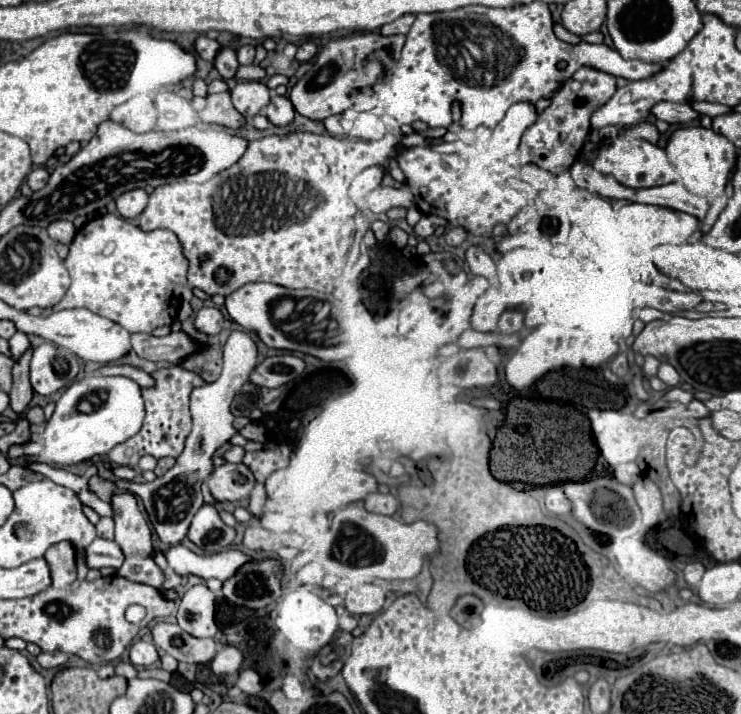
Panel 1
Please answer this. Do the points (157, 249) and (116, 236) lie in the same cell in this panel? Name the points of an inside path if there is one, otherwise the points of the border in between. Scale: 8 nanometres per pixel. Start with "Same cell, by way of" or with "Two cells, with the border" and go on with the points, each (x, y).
Same cell, by way of (151, 250)

